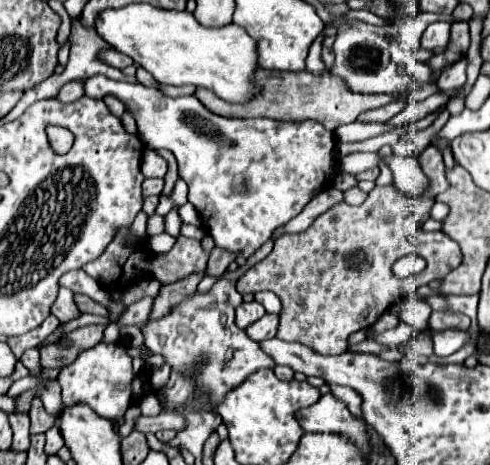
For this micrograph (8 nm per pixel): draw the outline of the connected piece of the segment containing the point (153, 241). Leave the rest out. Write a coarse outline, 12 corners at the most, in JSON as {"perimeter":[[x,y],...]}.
{"perimeter":[[164,232],[149,237],[153,253],[167,253],[176,238]]}

